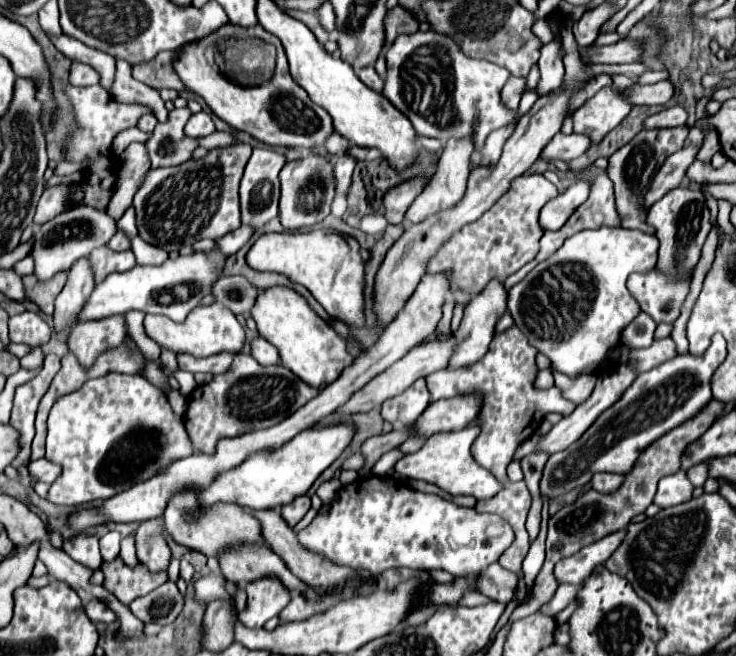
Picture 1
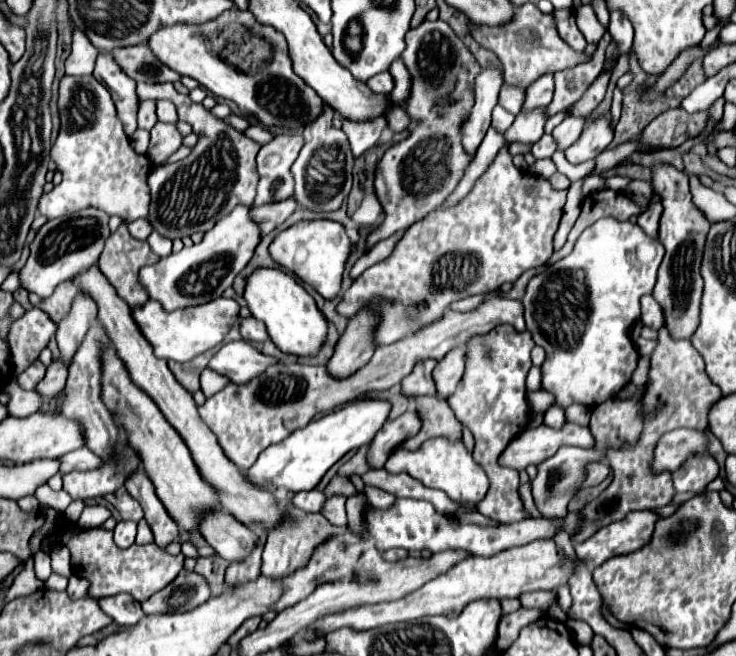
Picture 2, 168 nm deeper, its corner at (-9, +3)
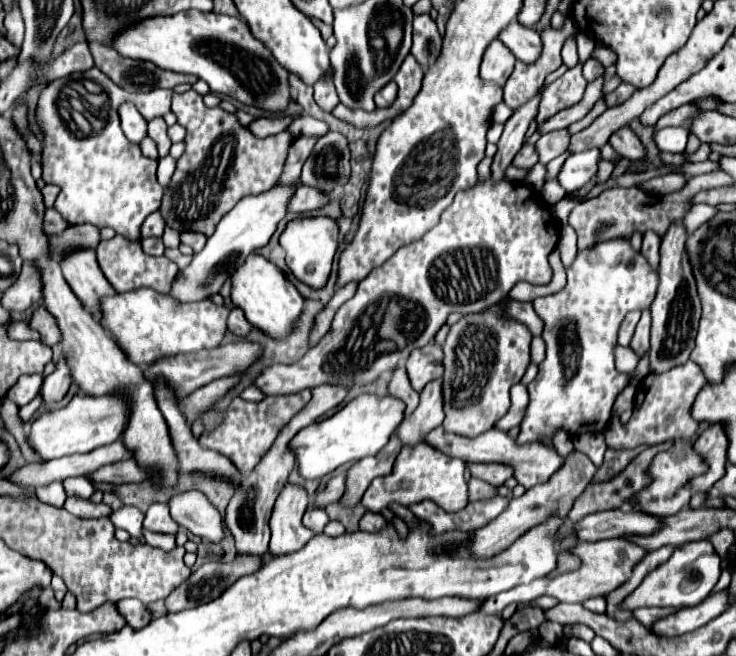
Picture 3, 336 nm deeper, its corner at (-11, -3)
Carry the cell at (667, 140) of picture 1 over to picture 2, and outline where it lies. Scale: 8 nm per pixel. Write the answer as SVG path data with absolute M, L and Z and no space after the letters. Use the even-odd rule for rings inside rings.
M673 108L659 114L643 132L641 142L665 148L677 148L685 140L699 136L709 122L709 112L689 114L683 108Z

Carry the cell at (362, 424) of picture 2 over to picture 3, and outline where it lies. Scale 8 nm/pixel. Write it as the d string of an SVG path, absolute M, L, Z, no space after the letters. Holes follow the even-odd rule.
M361 394L353 398L349 404L345 404L331 418L313 422L311 426L303 428L299 434L295 434L295 438L289 444L289 448L295 454L299 474L305 480L323 478L325 474L331 474L345 462L357 462L365 456L377 454L389 442L391 434L403 420L403 410L403 402L399 402L393 396L379 398L373 394Z

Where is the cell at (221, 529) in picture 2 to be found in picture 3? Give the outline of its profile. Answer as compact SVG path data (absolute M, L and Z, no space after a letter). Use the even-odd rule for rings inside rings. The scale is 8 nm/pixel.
M191 490L175 496L169 502L171 518L187 528L191 534L219 544L225 538L225 526L221 512L205 498L205 494Z

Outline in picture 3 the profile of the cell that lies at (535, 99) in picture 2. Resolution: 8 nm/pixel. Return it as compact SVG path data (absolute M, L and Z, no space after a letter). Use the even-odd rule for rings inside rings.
M541 96L531 98L529 102L519 106L513 112L513 116L505 122L503 136L501 136L499 144L497 144L499 150L497 150L497 154L493 158L493 166L491 166L491 172L495 174L495 178L503 178L505 168L513 162L515 154L521 150L525 132L527 132L531 120L535 120L535 116L539 112L539 102L541 102Z

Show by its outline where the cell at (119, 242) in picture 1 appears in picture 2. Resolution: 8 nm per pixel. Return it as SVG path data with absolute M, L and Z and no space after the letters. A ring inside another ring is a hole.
M135 220L135 222L129 224L129 232L131 232L133 238L145 240L153 232L153 226L149 224L149 220Z

